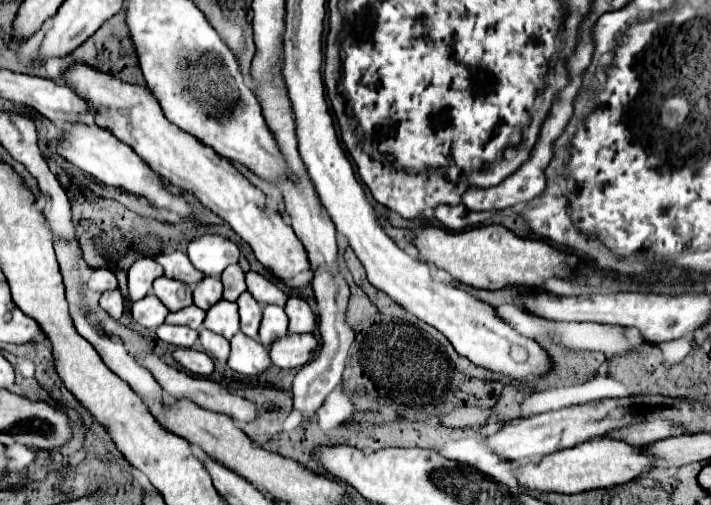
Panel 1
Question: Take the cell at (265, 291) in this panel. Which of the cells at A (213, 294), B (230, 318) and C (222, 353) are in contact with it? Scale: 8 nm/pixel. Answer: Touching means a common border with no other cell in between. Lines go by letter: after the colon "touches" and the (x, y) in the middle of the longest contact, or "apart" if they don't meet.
A: apart
B: apart
C: apart

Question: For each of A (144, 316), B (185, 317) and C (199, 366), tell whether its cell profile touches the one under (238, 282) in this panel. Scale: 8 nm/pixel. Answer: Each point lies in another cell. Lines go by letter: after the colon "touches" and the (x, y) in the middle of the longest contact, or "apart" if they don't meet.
A: apart
B: apart
C: apart

